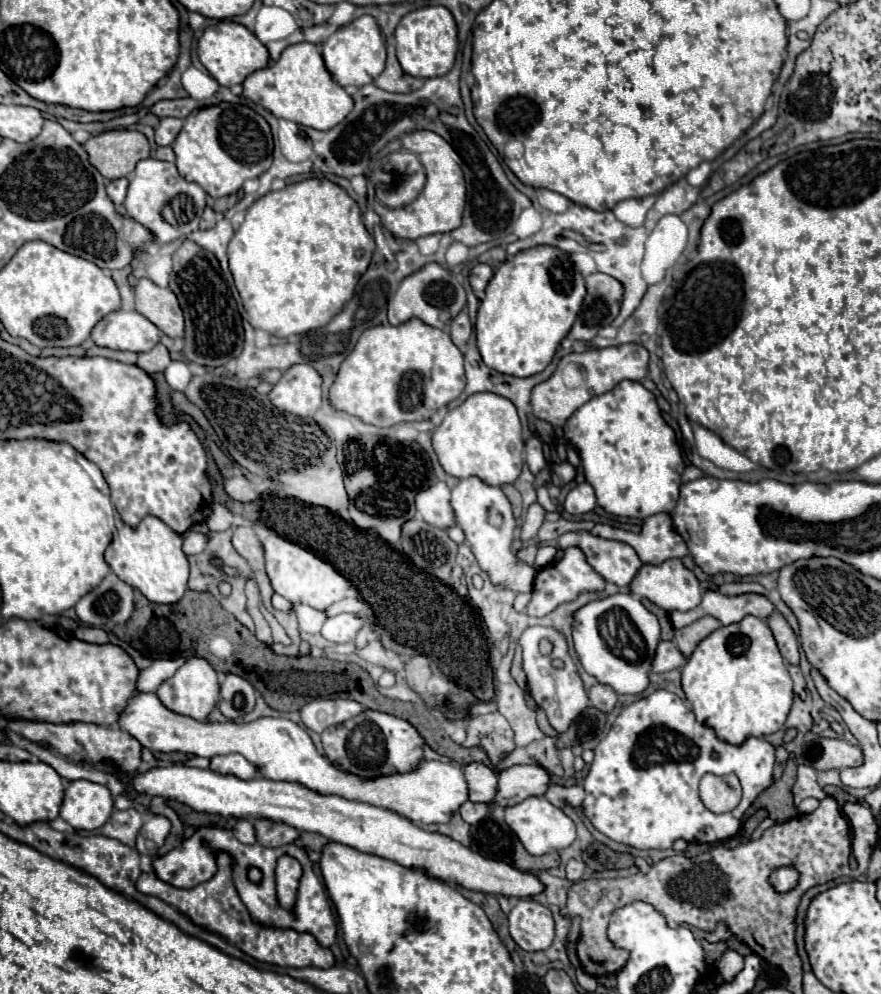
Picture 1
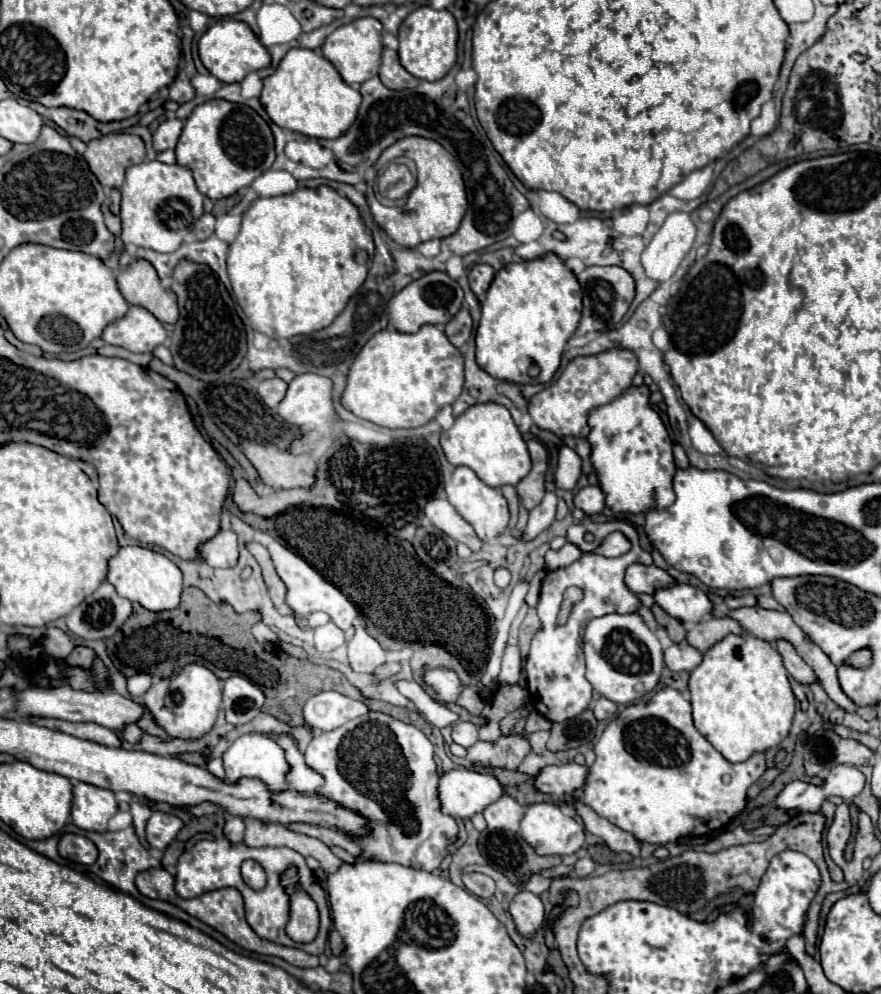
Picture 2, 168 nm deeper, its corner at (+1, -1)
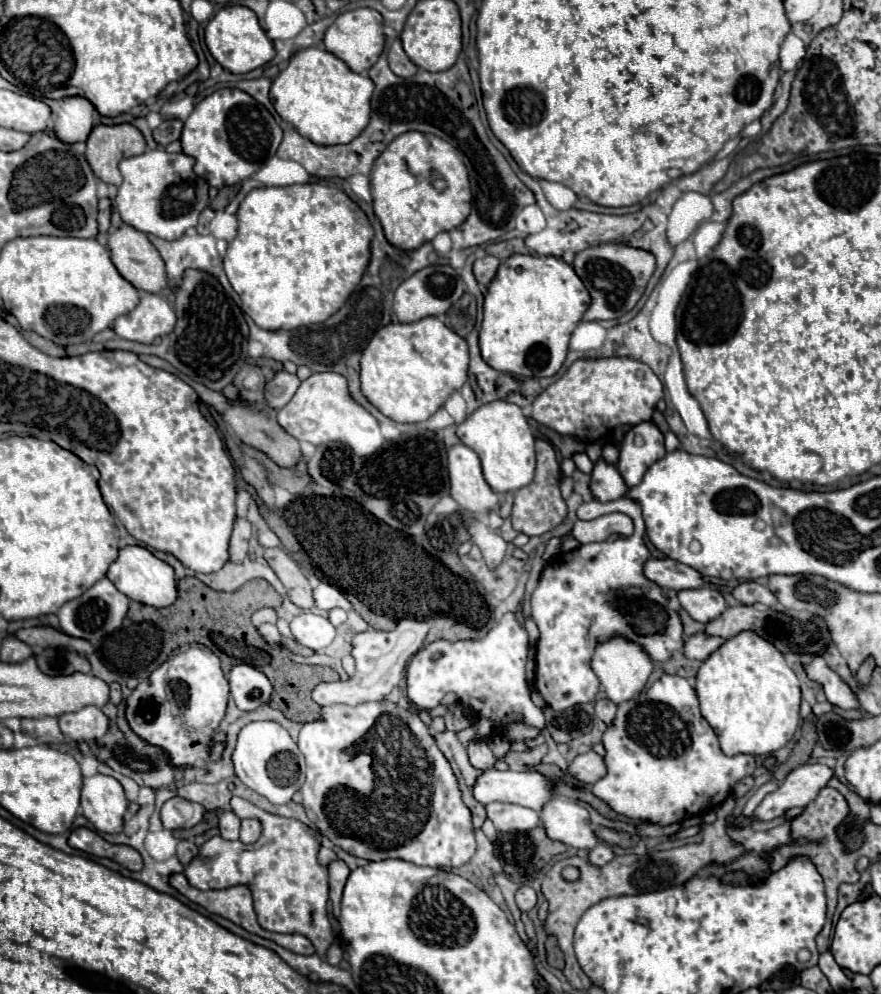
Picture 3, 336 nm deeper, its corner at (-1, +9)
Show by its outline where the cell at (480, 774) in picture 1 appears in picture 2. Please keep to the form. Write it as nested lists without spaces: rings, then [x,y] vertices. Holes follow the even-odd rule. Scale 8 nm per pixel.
[[[509,795],[499,797],[499,801],[493,801],[483,809],[483,817],[489,825],[489,829],[507,829],[507,831],[519,831],[519,821],[523,817],[525,807],[519,805]]]

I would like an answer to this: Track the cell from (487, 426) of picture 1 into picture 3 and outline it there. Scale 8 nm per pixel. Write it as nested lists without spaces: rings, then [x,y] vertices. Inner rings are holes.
[[[493,401],[481,405],[461,425],[457,425],[459,439],[471,447],[483,465],[483,475],[495,493],[513,493],[533,481],[535,475],[535,437],[521,409],[507,401]]]

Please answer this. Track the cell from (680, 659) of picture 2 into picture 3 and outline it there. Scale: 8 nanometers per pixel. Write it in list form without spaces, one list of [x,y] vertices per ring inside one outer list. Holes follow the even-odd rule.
[[[697,633],[697,635],[693,635],[693,637],[687,639],[687,643],[685,643],[685,655],[687,655],[689,659],[705,661],[705,659],[707,659],[713,651],[717,651],[723,643],[725,643],[725,639],[721,639],[721,637]]]

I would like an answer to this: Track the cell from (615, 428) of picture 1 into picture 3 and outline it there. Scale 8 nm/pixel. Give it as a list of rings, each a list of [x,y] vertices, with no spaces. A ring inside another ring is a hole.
[[[653,423],[635,425],[619,445],[621,457],[617,469],[621,471],[625,483],[635,487],[641,483],[645,471],[665,455],[663,433]]]

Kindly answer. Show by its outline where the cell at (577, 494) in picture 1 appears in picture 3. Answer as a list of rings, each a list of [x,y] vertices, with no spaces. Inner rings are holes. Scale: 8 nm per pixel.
[[[601,459],[599,463],[595,463],[595,469],[591,473],[591,491],[593,497],[599,501],[613,501],[623,497],[629,491],[629,487],[625,485],[617,467]]]

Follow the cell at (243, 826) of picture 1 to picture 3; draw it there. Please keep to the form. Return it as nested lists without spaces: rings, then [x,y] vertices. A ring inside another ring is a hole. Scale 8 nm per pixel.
[[[227,811],[219,817],[219,831],[221,831],[221,837],[223,839],[239,839],[239,825],[241,825],[241,819]]]

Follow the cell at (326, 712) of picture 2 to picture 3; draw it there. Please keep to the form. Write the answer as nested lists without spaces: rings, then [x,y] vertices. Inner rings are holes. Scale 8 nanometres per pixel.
[[[405,617],[405,619],[399,619],[395,629],[391,631],[367,629],[367,631],[355,633],[351,639],[351,655],[357,655],[357,671],[353,679],[317,685],[313,691],[313,701],[317,705],[333,705],[333,703],[359,705],[365,701],[385,699],[397,685],[401,685],[409,659],[423,647],[427,631],[429,631],[427,621]]]

